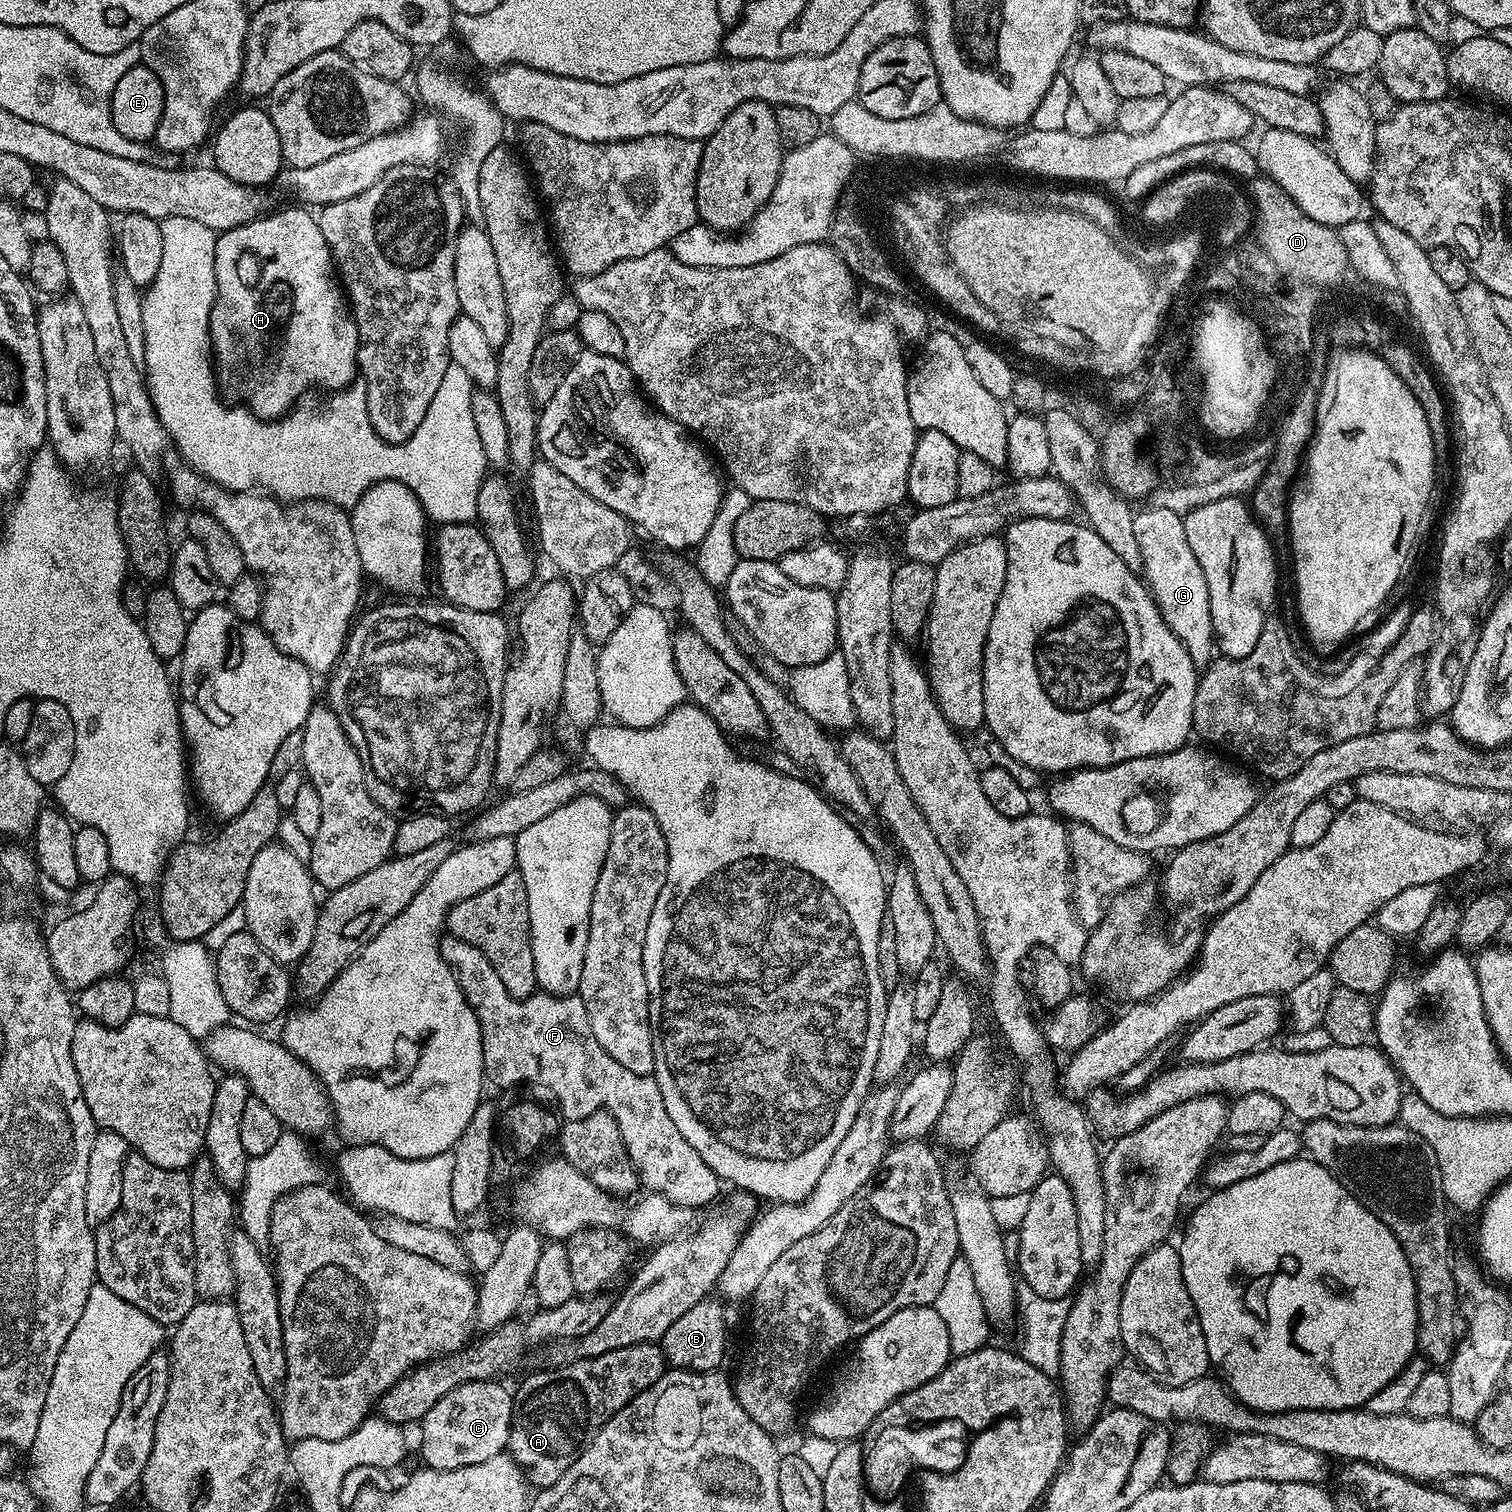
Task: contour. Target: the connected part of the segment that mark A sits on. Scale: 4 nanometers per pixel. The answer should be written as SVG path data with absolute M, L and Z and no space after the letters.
M656 1342L626 1346L618 1350L610 1350L606 1354L576 1358L571 1362L573 1364L564 1364L561 1368L552 1368L549 1372L536 1372L533 1376L526 1377L525 1380L521 1382L520 1389L515 1389L512 1398L512 1421L510 1422L510 1438L508 1439L507 1451L510 1453L512 1461L517 1464L517 1466L520 1467L520 1471L524 1473L524 1479L536 1490L554 1486L554 1482L558 1482L558 1478L562 1478L562 1474L565 1470L576 1461L576 1457L579 1456L580 1451L592 1441L596 1431L614 1414L618 1414L618 1410L622 1410L622 1406L626 1406L626 1402L630 1402L638 1394L642 1394L642 1390L654 1386L654 1382L658 1382L658 1378L662 1378L666 1371L664 1353L661 1352L659 1343Z

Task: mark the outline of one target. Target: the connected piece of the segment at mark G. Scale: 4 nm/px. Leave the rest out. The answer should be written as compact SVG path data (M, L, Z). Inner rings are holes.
M1148 506L1145 512L1135 513L1133 522L1137 546L1144 563L1142 579L1152 593L1152 601L1166 626L1170 626L1178 642L1182 642L1186 654L1190 654L1197 669L1203 670L1212 663L1218 649L1210 618L1210 590L1206 590L1206 574L1202 574L1202 566L1198 566L1194 550L1190 550L1184 516L1173 510Z

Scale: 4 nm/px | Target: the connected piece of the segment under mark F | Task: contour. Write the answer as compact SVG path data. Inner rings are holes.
M451 934L441 935L440 957L452 967L462 994L480 1023L484 1074L489 1085L512 1088L515 1084L533 1084L536 1088L545 1088L560 1103L564 1120L585 1120L595 1112L609 1112L618 1122L622 1142L636 1173L640 1175L641 1185L648 1192L663 1194L671 1204L699 1210L719 1194L722 1187L720 1177L710 1170L710 1166L706 1166L702 1154L698 1154L698 1150L694 1150L694 1146L682 1138L678 1126L670 1122L670 1114L666 1114L666 1102L662 1102L662 1090L655 1078L639 1076L626 1070L626 1066L618 1066L618 1062L614 1062L614 1058L610 1058L602 1046L598 1046L598 1038L594 1038L594 1030L590 1030L590 1018L580 995L551 996L549 992L537 991L530 998L516 1000L506 986L502 986L502 978L498 978L486 954L482 954L478 946L470 946L470 942L462 942Z

